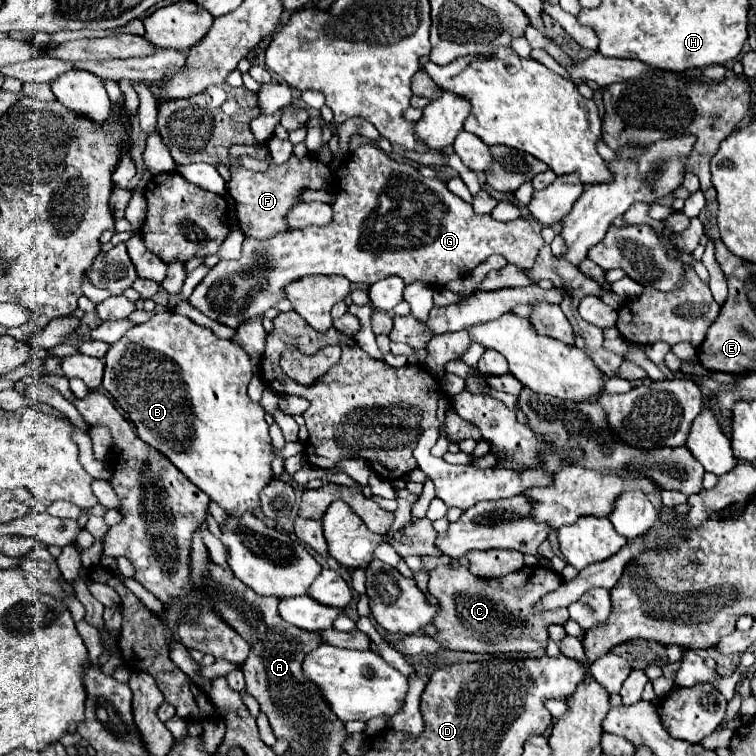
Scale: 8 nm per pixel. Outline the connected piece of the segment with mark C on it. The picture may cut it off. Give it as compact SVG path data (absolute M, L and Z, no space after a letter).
M440 565L429 575L427 589L438 599L440 611L432 619L436 633L432 635L442 647L454 651L474 653L540 653L546 649L548 625L566 623L568 609L544 611L544 615L532 615L532 603L560 587L562 577L542 567L524 567L520 573L506 575L502 579L474 577L464 565L450 569Z

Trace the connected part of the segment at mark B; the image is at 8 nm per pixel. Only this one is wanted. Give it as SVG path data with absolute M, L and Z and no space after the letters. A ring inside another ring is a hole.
M154 313L146 323L128 329L122 339L110 345L104 357L102 387L116 399L116 403L128 413L136 425L136 433L142 441L156 447L166 455L196 487L200 487L210 499L214 499L226 513L242 515L260 507L258 493L272 479L270 461L274 457L292 457L304 451L300 441L286 443L278 455L272 449L268 425L264 421L264 409L254 403L246 389L254 377L250 357L234 341L216 337L210 329L196 325L178 313Z

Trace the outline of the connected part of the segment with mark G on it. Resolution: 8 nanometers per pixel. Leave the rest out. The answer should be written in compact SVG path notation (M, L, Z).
M370 143L360 145L360 147L354 151L354 155L348 157L348 175L334 181L334 191L336 191L336 201L334 201L334 205L332 205L332 209L334 209L334 223L332 223L332 225L328 225L328 227L292 229L292 231L286 231L284 235L276 235L276 237L272 237L272 239L268 239L268 241L264 241L264 243L256 243L256 239L246 239L244 245L242 245L242 257L240 257L238 261L220 261L218 265L214 265L214 267L210 269L210 273L196 285L196 289L194 289L192 295L188 297L188 303L190 303L192 307L196 307L198 311L202 311L204 315L208 315L210 319L220 321L220 323L224 323L224 325L236 329L236 327L238 327L240 323L244 323L246 319L250 319L250 317L260 317L264 311L268 311L270 307L274 307L276 301L284 299L284 287L286 287L288 283L296 281L296 279L306 277L306 275L318 275L318 273L320 273L320 275L342 275L342 277L350 279L352 283L362 283L362 285L372 285L372 283L376 283L376 281L380 281L380 279L384 279L384 277L396 275L396 277L404 279L406 285L410 285L410 283L414 283L414 281L420 281L420 283L426 283L426 285L430 285L430 287L446 287L446 283L464 277L466 273L470 273L474 267L478 267L486 257L490 257L490 255L494 255L494 253L502 255L502 257L504 257L508 263L512 263L512 265L530 269L530 267L534 265L534 261L536 261L538 251L544 247L544 239L542 239L542 235L540 235L542 223L538 223L538 221L534 221L534 219L516 219L516 221L502 223L502 221L492 219L490 215L478 215L478 213L474 213L474 209L472 209L470 203L466 203L466 201L462 201L460 197L452 195L452 193L448 191L448 187L446 187L444 181L440 181L440 179L436 179L436 177L422 177L412 165L392 161L384 151L380 151L378 147L374 147L374 145L370 145Z

